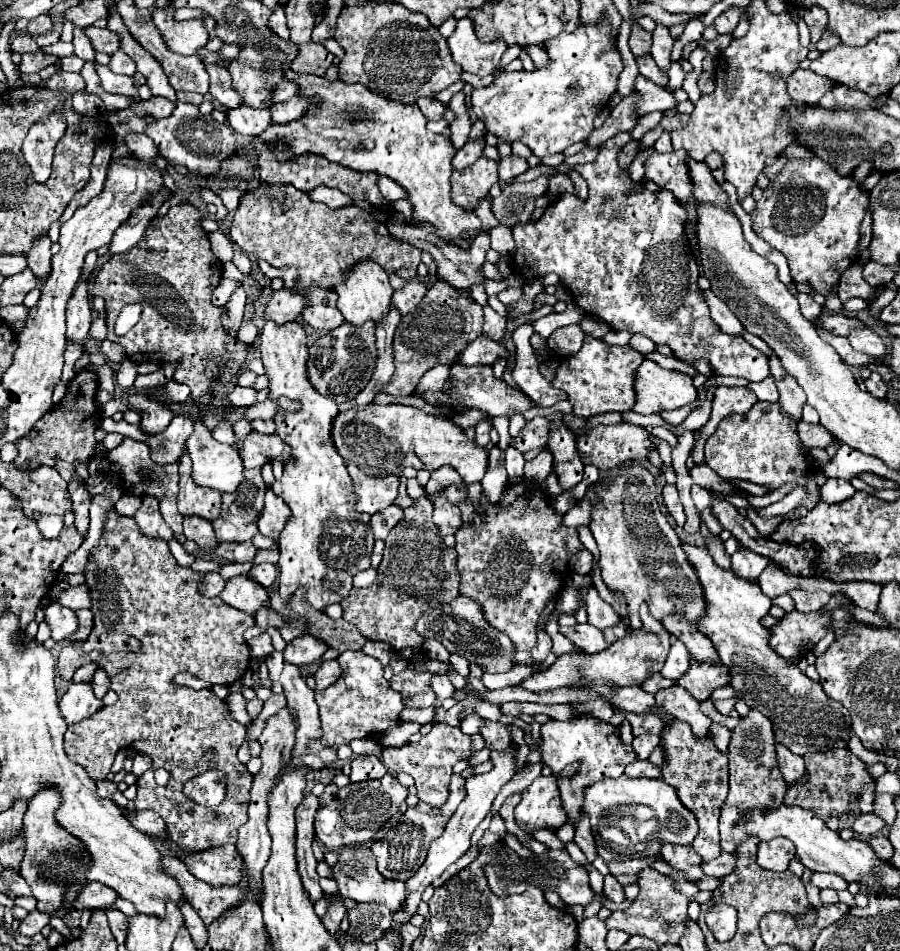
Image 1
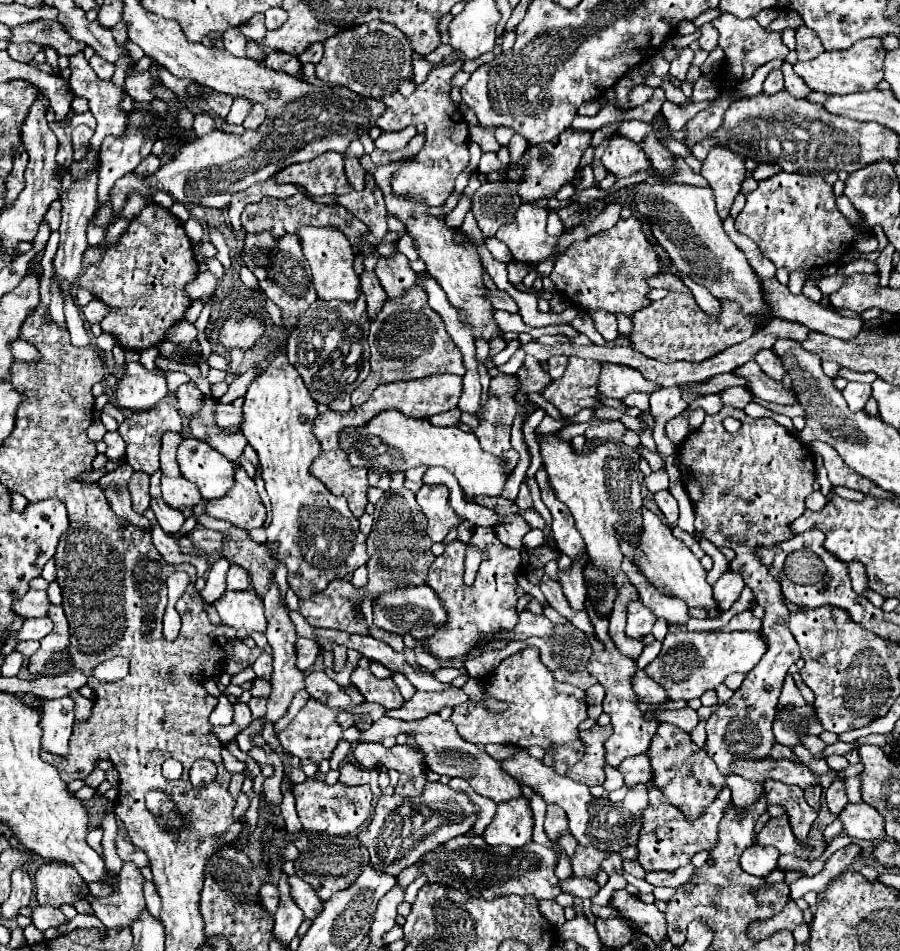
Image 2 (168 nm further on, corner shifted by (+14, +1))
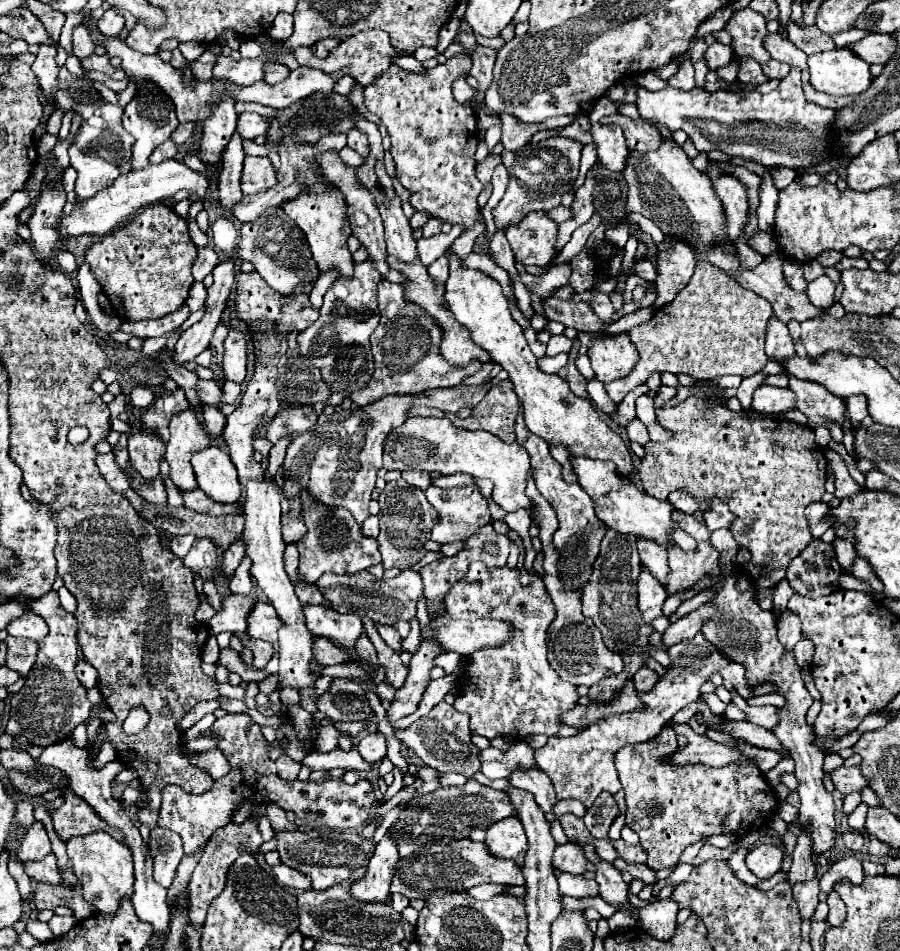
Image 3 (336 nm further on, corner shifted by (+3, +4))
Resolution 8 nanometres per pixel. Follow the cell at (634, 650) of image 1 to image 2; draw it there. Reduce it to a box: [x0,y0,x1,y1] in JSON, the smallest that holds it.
[626,599,656,639]

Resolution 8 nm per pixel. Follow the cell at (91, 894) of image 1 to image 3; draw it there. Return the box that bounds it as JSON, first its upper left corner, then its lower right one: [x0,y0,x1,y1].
[25,854,63,886]

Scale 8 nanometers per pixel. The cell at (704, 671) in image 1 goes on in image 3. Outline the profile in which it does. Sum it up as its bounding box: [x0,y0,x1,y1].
[537,632,733,808]

